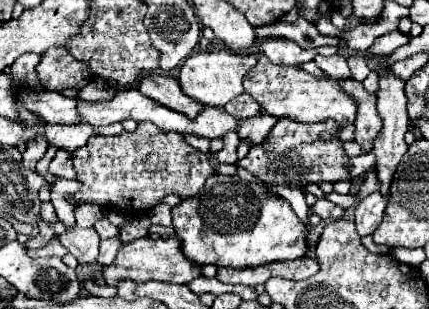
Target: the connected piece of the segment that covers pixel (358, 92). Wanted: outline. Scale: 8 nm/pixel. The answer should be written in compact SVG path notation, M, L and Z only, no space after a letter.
M337 79L335 81L347 95L351 95L357 103L357 119L355 119L355 141L363 145L365 151L371 151L373 139L379 133L381 119L377 113L377 107L373 105L373 95L363 89L363 85L355 79Z

